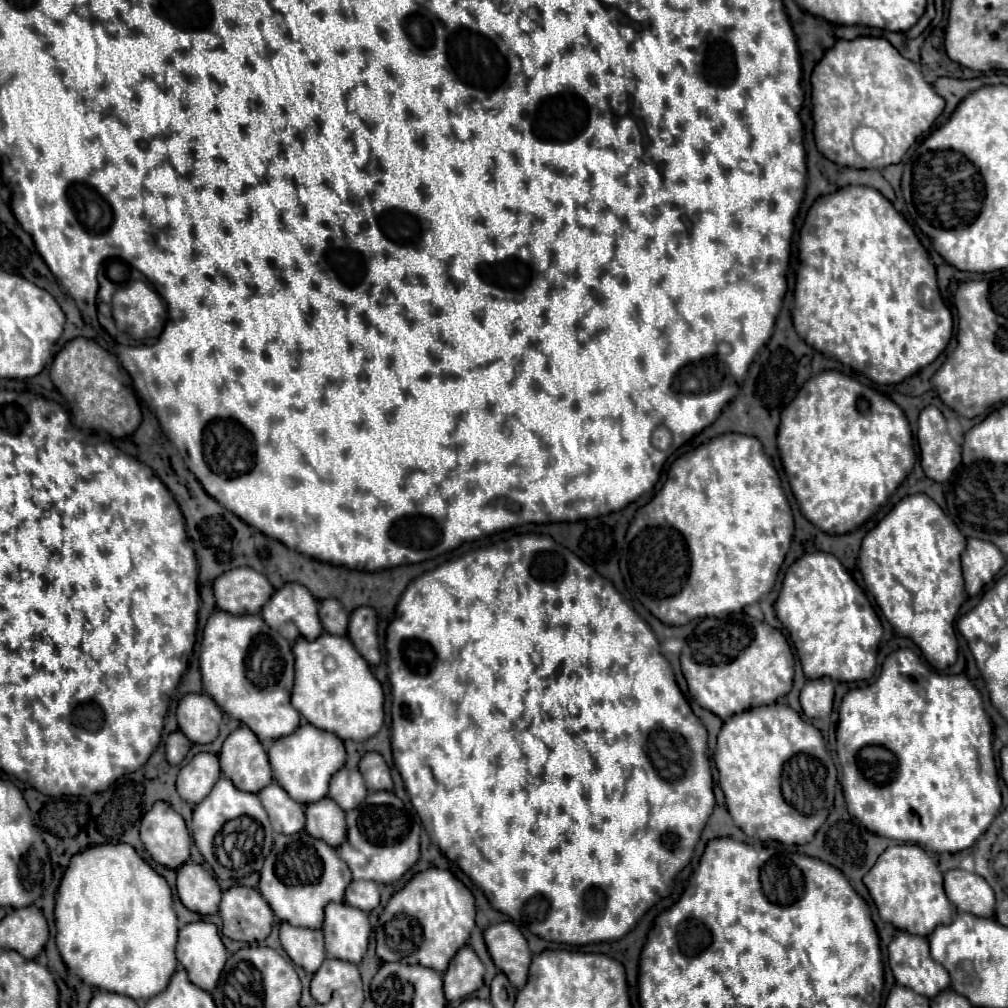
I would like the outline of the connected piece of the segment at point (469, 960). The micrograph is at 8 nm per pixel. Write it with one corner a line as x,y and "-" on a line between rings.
463,946
455,954
447,972
443,974
445,998
453,1002
479,990
483,986
483,974
485,974
485,966
477,958
477,954
469,946

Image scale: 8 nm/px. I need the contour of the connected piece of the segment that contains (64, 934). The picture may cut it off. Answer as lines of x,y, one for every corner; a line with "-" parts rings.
119,842
117,846
113,844
95,844
95,846
89,846
77,854
71,856
69,860
69,866
65,868
63,872
63,878
61,878
61,884
57,888
57,894
55,894
55,926
57,926
57,948
59,948
59,954
63,958
63,962
67,964
69,970
73,970
85,984
93,986
93,988
99,988
99,990
107,990
107,992
117,992
117,994
123,994
123,996
129,996
133,1000
139,1000
139,998
153,998
157,996
161,990
165,990
165,986
169,984
169,978
173,976
175,972
175,966
177,966
177,958
175,958
175,942
177,942
177,914
173,910
173,894
171,894
171,888
167,884
167,880
157,874
139,854
133,846
125,846
125,842

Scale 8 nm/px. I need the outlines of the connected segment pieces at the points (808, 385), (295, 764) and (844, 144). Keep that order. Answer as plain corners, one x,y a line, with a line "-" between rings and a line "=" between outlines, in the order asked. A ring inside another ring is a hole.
835,370
809,378
797,392
797,398
781,412
777,446
779,452
783,452
783,468
801,512
827,534
847,534
861,526
905,480
915,460
911,428
905,424
903,410
881,392
=
301,722
301,726
289,734
289,738
277,738
269,750
269,760
273,768
273,778
279,782
287,794
301,802
317,802
327,796
329,778
345,764
345,748
343,742
329,732
323,732
309,722
=
857,36
853,40
837,40
817,62
817,66
811,72
811,102
813,102
813,136
817,150
829,158
835,164
849,166
849,168
885,168
889,164
901,162
909,146
927,132
937,116
941,116
945,108
945,100
933,90
929,82
925,82
919,66
907,58
903,58
895,46
877,36
-
857,126
871,126
877,128
885,138
885,150
883,156
875,162
867,162
861,156
857,156
853,148
853,130

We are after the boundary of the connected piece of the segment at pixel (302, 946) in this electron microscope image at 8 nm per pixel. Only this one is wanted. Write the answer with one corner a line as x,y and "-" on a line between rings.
289,922
279,924
279,940
287,956
301,966
305,972
313,974
325,960
325,946
321,930
307,930
289,926

